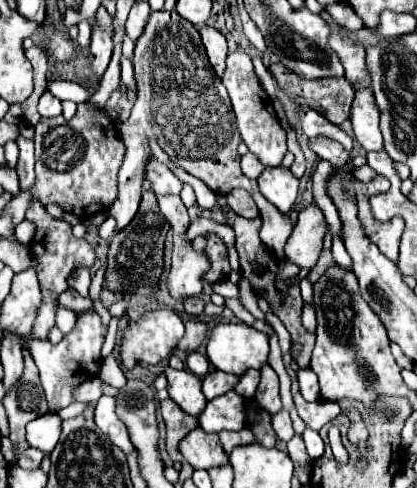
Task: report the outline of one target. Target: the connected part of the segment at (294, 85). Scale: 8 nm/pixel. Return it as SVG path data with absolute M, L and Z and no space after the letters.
M281 62L271 64L269 72L275 76L279 88L295 104L321 112L331 124L337 124L337 126L349 118L349 108L351 108L355 90L345 78L309 80L293 74Z

